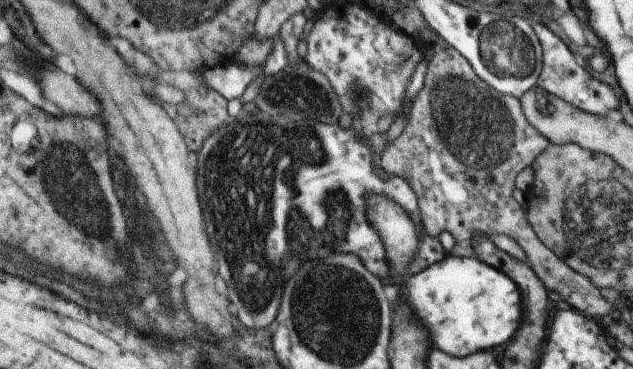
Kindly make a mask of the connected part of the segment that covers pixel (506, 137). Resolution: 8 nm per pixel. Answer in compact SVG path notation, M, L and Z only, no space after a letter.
M450 46L443 50L438 48L435 50L427 64L424 84L411 102L401 134L381 152L378 159L379 168L387 176L403 178L417 195L418 210L425 232L431 237L436 237L438 233L446 232L448 228L455 242L461 244L471 243L480 235L493 236L497 232L505 234L522 248L527 256L528 265L546 285L546 290L557 292L570 308L587 313L596 320L607 314L616 316L610 303L602 299L599 289L589 278L572 270L549 247L541 243L541 239L528 226L522 208L512 198L516 174L548 148L548 140L526 120L519 99L498 93L478 78L470 63Z

